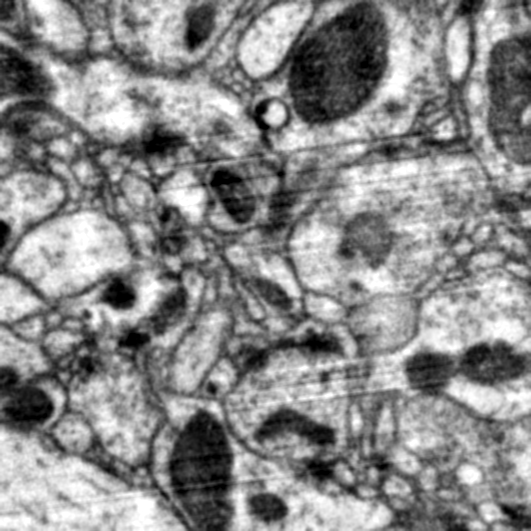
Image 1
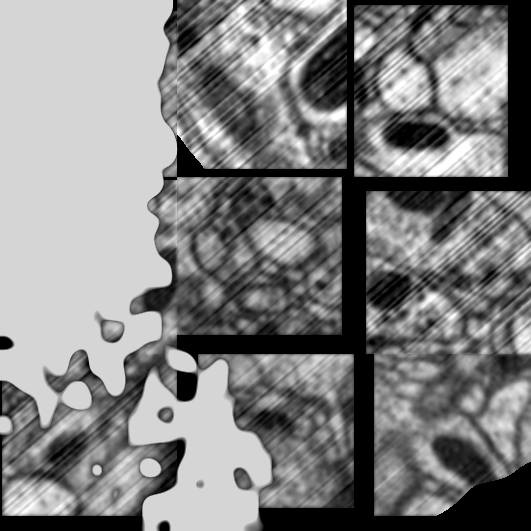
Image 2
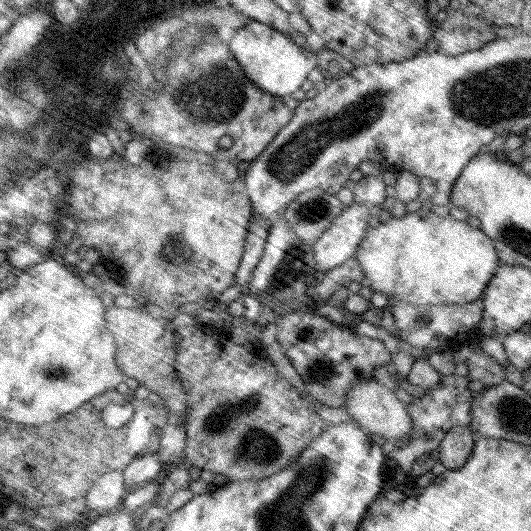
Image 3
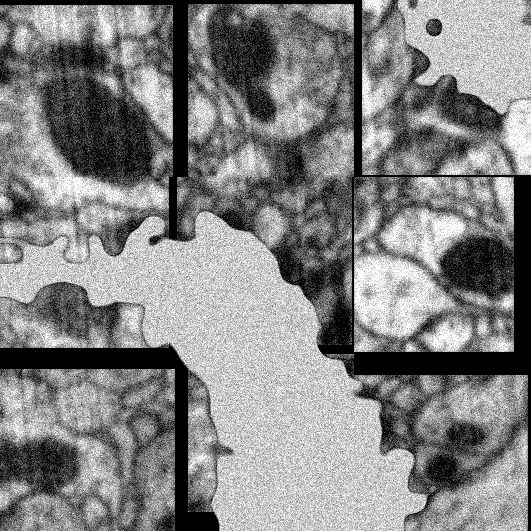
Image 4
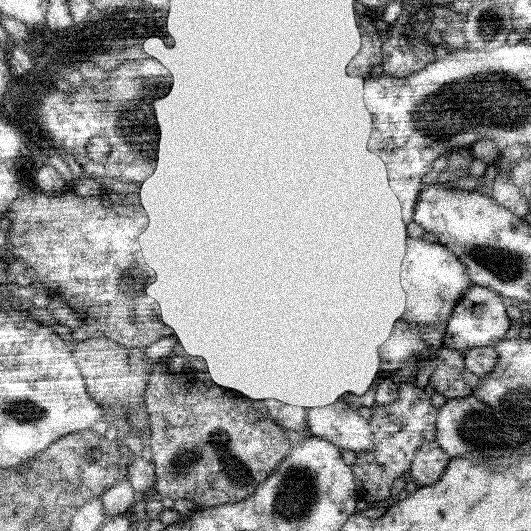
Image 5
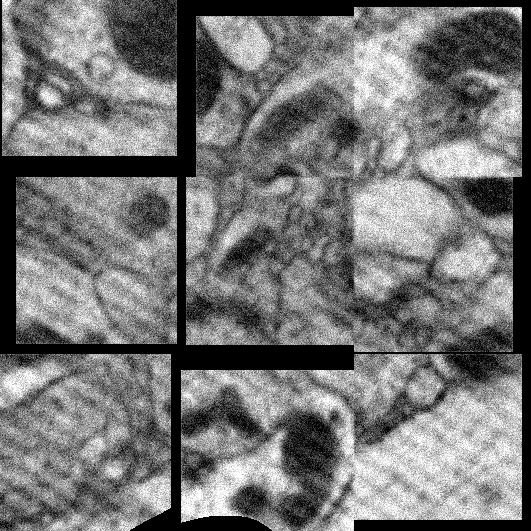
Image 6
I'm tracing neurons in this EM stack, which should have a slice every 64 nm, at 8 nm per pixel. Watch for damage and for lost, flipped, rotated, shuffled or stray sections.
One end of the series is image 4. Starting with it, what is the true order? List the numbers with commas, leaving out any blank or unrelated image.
4, 1, 6, 5, 3, 2

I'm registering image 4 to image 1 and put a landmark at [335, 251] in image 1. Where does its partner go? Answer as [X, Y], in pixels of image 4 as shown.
[124, 314]

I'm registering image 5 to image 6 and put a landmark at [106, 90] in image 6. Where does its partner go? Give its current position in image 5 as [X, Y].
[103, 171]

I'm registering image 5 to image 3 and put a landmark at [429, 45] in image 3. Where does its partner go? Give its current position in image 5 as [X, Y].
[379, 63]

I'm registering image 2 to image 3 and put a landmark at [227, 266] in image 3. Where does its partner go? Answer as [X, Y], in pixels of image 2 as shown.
[521, 335]

